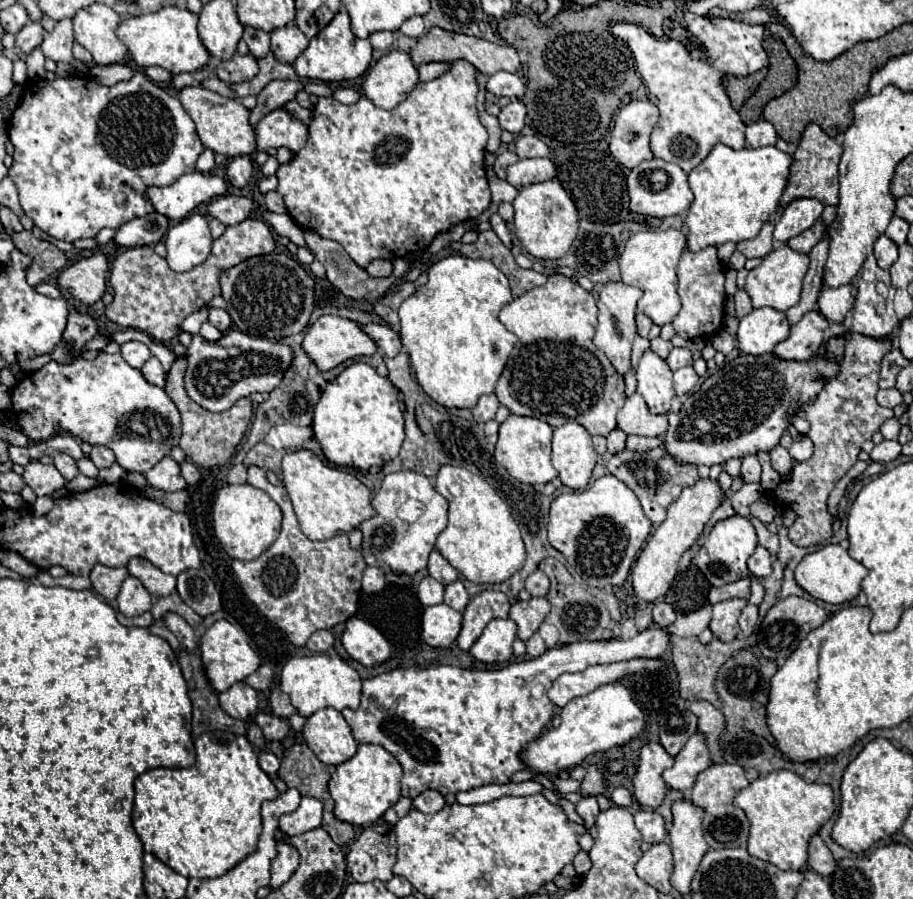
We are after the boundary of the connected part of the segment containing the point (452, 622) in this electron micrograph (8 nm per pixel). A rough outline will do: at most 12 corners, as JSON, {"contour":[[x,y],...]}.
{"contour":[[447,604],[423,612],[423,640],[447,648],[463,616]]}

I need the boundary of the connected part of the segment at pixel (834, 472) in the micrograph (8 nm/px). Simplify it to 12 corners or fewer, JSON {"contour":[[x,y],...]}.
{"contour":[[845,332],[837,376],[795,406],[815,452],[769,492],[789,538],[831,538],[827,496],[893,410],[875,394],[889,340]]}

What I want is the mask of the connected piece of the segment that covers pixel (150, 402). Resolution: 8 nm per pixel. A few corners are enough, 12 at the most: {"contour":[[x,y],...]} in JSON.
{"contour":[[121,354],[11,390],[33,442],[69,432],[145,474],[179,444],[167,392]]}

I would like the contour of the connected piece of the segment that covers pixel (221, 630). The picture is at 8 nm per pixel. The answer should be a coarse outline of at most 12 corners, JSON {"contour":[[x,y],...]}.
{"contour":[[217,620],[201,638],[203,668],[225,692],[261,658],[238,623]]}

